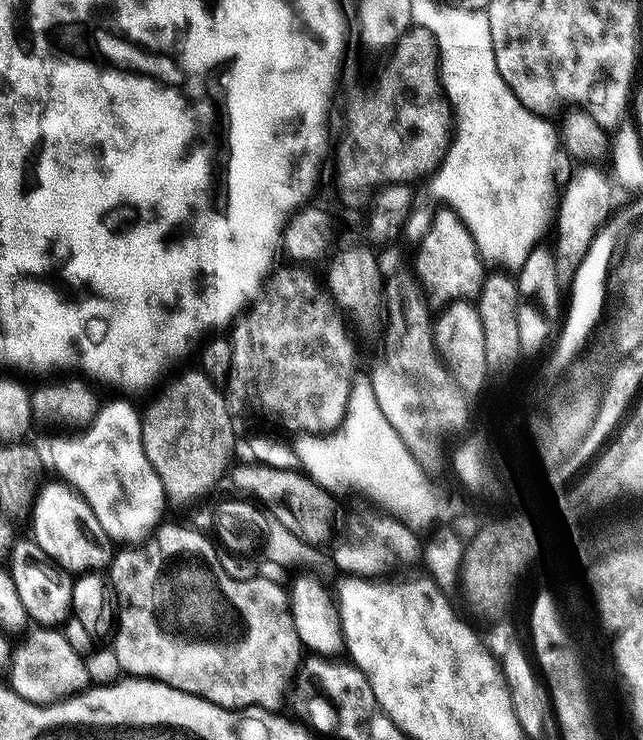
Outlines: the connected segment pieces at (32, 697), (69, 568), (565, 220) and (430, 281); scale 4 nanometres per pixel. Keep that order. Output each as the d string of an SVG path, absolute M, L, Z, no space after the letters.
M43 626L31 630L33 632L10 652L10 687L13 692L31 704L56 704L69 696L77 696L89 687L84 656L76 653L70 643L66 642L63 631Z
M63 482L45 483L32 504L31 539L42 549L57 568L69 574L100 574L111 564L114 555L102 526L89 506L73 489Z
M580 166L576 173L568 180L564 193L559 193L558 207L554 212L554 236L556 232L555 256L553 258L556 267L556 282L560 286L571 284L575 271L581 265L590 244L599 234L599 230L607 223L614 212L612 206L613 181L603 176L596 166Z
M441 209L432 220L428 233L416 248L415 279L429 305L445 306L456 300L475 301L486 277L485 261L480 259L472 235L451 209Z

